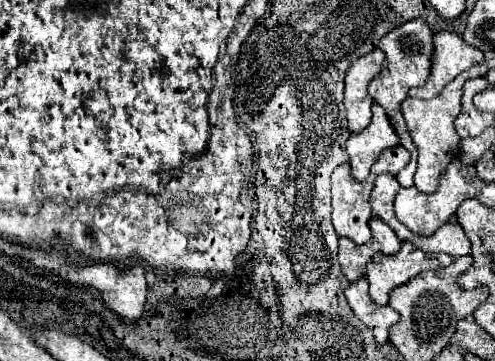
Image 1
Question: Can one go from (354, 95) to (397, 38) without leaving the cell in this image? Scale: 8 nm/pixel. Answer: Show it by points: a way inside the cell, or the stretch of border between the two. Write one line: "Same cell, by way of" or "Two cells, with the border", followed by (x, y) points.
Two cells, with the border (375, 102), (374, 98), (370, 97), (367, 88), (372, 79), (381, 73), (383, 62), (385, 61), (385, 53), (378, 48)

